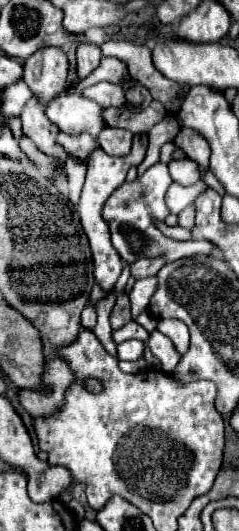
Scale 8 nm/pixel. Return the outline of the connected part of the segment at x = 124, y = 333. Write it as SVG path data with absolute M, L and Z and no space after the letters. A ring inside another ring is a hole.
M131 321L129 325L113 331L113 339L115 343L121 343L121 341L127 341L127 339L141 339L141 341L147 341L149 339L149 333L135 321Z

